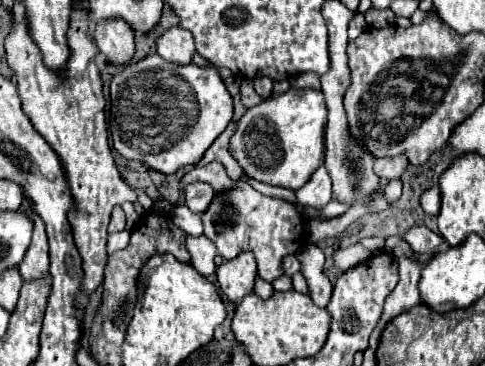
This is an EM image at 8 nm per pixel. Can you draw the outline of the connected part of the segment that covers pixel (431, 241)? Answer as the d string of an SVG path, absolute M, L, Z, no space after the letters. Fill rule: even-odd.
M426 225L410 227L402 237L406 237L406 241L412 243L412 249L416 253L436 253L436 249L442 245L442 237L430 231Z

